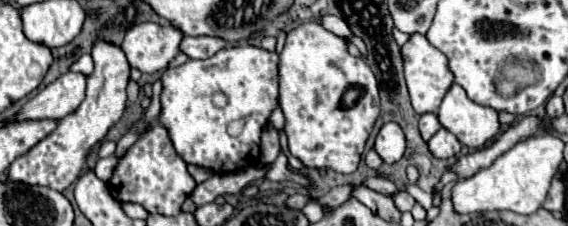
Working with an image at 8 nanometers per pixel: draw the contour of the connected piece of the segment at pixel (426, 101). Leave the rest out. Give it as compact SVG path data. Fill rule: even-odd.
M412 35L410 41L402 47L402 59L404 59L404 73L406 73L406 83L414 111L418 115L436 113L444 93L454 83L454 75L448 67L446 55L442 55L436 47L432 47L424 35Z

